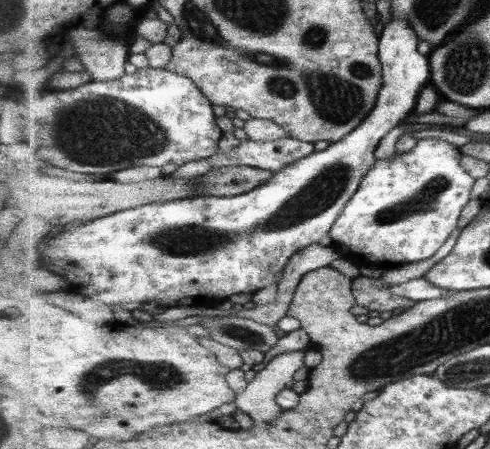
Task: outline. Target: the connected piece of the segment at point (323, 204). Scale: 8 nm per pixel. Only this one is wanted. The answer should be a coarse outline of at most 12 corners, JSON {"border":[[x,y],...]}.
{"border":[[404,19],[345,139],[246,194],[192,196],[46,242],[108,306],[218,305],[331,234],[432,82]]}

